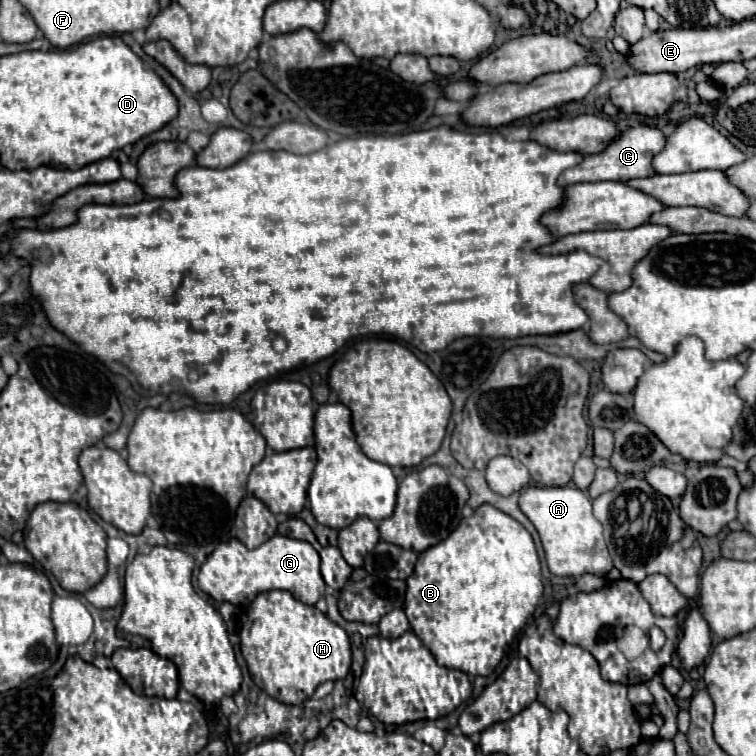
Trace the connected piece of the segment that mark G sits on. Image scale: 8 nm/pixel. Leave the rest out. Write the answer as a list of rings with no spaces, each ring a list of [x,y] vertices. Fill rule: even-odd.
[[[280,534],[272,536],[254,550],[248,550],[236,538],[218,544],[200,568],[198,588],[218,602],[230,602],[236,606],[246,606],[258,594],[268,590],[288,590],[296,600],[314,606],[326,592],[326,584],[320,574],[318,552],[308,542]]]

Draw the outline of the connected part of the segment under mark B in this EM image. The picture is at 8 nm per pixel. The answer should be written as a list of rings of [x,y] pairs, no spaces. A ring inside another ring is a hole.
[[[490,504],[480,506],[470,518],[464,518],[450,538],[430,550],[424,550],[418,556],[414,574],[406,580],[406,584],[404,612],[414,634],[422,638],[424,646],[432,652],[440,666],[456,668],[472,676],[488,676],[494,672],[506,646],[534,614],[544,590],[540,580],[540,560],[532,536],[520,522]]]

